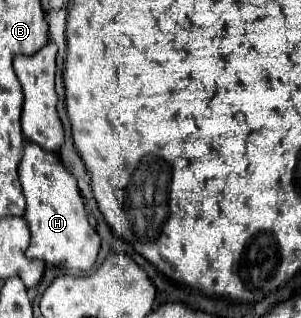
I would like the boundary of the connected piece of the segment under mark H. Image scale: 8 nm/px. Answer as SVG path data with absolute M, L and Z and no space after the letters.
M34 142L24 144L24 156L18 174L26 196L24 218L30 228L30 244L26 248L26 256L70 270L90 270L100 250L100 236L88 222L76 178L62 166L54 152L42 150Z

